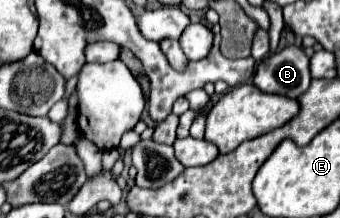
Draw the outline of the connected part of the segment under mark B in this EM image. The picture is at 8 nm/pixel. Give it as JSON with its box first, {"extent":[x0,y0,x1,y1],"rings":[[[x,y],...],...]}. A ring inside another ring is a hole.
{"extent":[254,45,310,99],"rings":[[[300,45],[268,55],[254,73],[254,85],[262,93],[284,95],[290,99],[300,97],[308,89],[310,81],[308,57],[302,53]]]}

